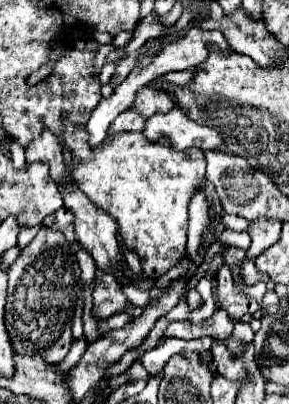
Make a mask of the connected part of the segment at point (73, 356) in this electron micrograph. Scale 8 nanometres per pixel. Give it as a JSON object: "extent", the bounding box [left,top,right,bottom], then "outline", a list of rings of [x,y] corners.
{"extent":[56,338,88,372],"outline":[[[82,338],[82,340],[76,340],[74,344],[72,344],[72,348],[70,348],[70,352],[66,354],[66,358],[64,358],[64,362],[60,362],[60,364],[56,364],[56,370],[64,370],[64,372],[68,372],[80,358],[82,358],[82,354],[84,354],[84,350],[86,350],[88,346],[86,346],[86,340]]]}

